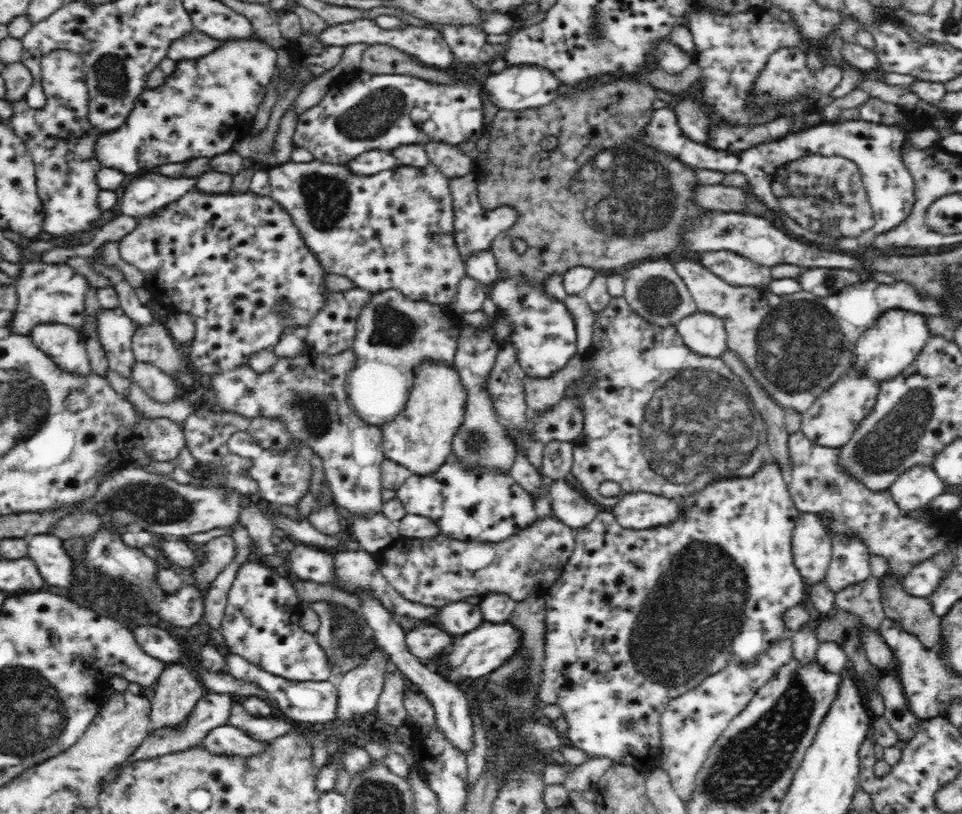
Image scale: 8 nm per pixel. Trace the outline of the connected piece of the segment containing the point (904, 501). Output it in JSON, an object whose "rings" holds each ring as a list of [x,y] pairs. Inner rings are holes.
{"rings":[[[912,467],[888,488],[894,502],[903,510],[924,509],[932,498],[944,493],[943,484],[933,467]]]}

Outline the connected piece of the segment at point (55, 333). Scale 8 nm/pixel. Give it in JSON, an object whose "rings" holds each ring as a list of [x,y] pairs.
{"rings":[[[38,324],[29,337],[62,371],[72,372],[81,378],[93,370],[80,331],[66,324]]]}

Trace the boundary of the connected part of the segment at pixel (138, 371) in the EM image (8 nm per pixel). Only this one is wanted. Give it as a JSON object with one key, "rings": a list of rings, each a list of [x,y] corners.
{"rings":[[[137,361],[130,378],[156,402],[170,402],[180,396],[182,388],[177,380],[164,374],[158,367]]]}

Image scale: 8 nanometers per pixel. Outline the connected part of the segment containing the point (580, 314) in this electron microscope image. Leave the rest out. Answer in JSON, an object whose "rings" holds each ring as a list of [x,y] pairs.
{"rings":[[[567,295],[563,303],[567,306],[568,312],[574,319],[577,334],[577,353],[583,354],[592,344],[591,338],[593,337],[595,314],[582,295]]]}

